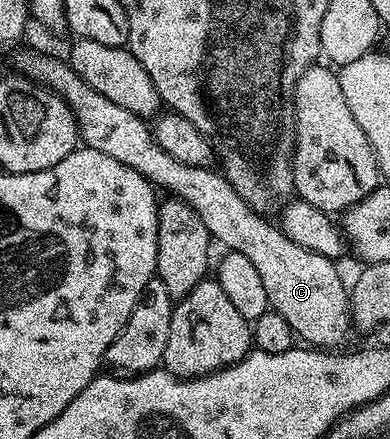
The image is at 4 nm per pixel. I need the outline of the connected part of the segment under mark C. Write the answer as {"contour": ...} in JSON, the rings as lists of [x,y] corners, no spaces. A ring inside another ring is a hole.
{"contour":[[[28,54],[21,60],[18,70],[25,78],[47,86],[64,99],[76,117],[76,128],[85,147],[106,152],[114,156],[114,160],[122,160],[122,164],[137,170],[153,186],[161,191],[168,190],[164,192],[190,204],[215,241],[217,238],[224,248],[247,256],[258,271],[262,288],[266,288],[269,307],[284,317],[293,335],[304,341],[301,343],[312,348],[343,347],[340,345],[347,340],[348,330],[353,329],[352,313],[348,311],[350,290],[340,279],[333,259],[302,248],[302,244],[294,244],[279,225],[271,226],[265,215],[250,208],[250,204],[238,196],[230,180],[219,169],[184,164],[164,152],[154,140],[151,125],[145,119],[114,104],[114,100],[106,100],[102,92],[94,92],[94,88],[90,88],[90,84],[86,84],[63,57]]]}

